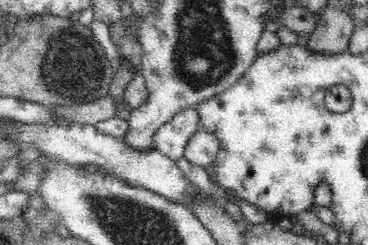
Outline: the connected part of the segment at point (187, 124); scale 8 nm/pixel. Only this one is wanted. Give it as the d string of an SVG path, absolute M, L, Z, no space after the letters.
M184 109L158 129L153 138L154 149L172 160L177 160L184 157L184 148L190 143L190 137L202 129L197 109Z

